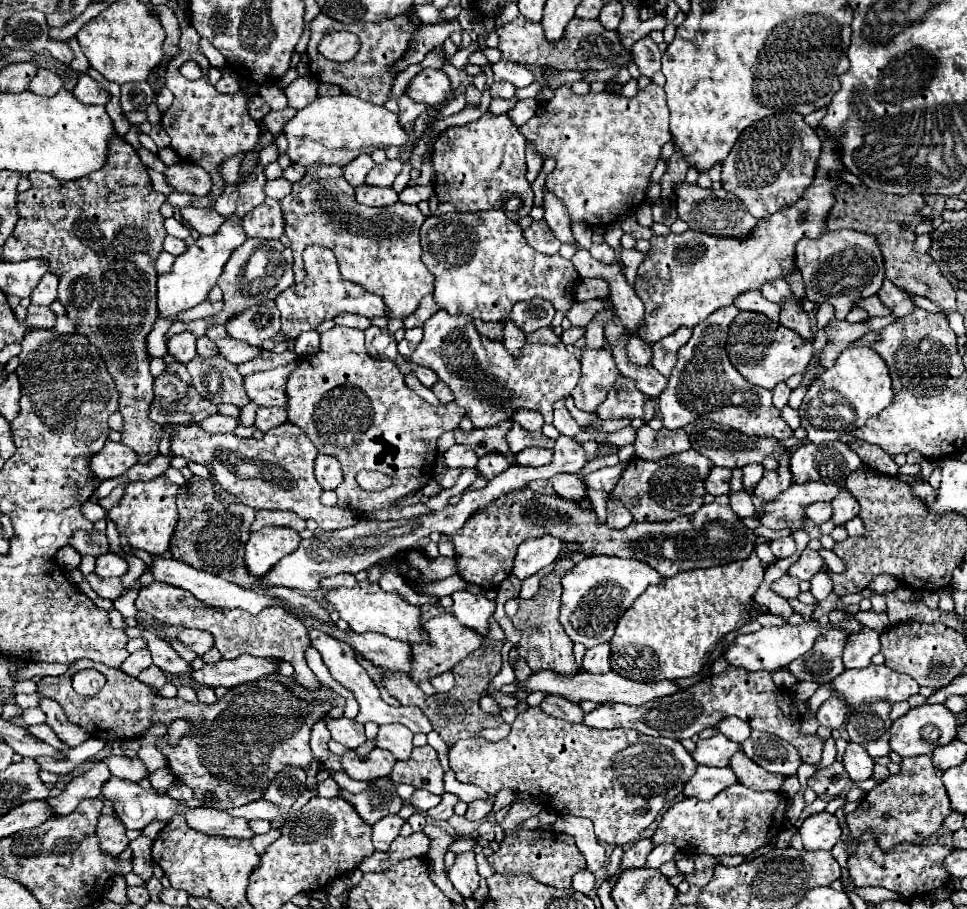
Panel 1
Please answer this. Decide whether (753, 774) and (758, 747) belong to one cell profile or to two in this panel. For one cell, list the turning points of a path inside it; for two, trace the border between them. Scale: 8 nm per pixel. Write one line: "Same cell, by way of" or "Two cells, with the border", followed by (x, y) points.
Two cells, with the border (742, 751), (754, 763), (768, 771), (768, 773), (775, 773), (786, 777)

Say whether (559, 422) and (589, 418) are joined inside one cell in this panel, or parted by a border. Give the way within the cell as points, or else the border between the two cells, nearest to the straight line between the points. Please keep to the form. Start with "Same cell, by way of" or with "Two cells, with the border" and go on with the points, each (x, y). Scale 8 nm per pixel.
Two cells, with the border (564, 400), (565, 406), (569, 410), (569, 413), (572, 415), (572, 417), (574, 417), (575, 421), (577, 421), (577, 423), (582, 429)

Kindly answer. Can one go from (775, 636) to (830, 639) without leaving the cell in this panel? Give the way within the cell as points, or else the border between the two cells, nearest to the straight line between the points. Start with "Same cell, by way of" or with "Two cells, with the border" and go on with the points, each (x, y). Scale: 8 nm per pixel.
Two cells, with the border (787, 668), (789, 664), (792, 664), (792, 661), (811, 652), (813, 646), (817, 643), (817, 638), (821, 635), (821, 621), (819, 619)

